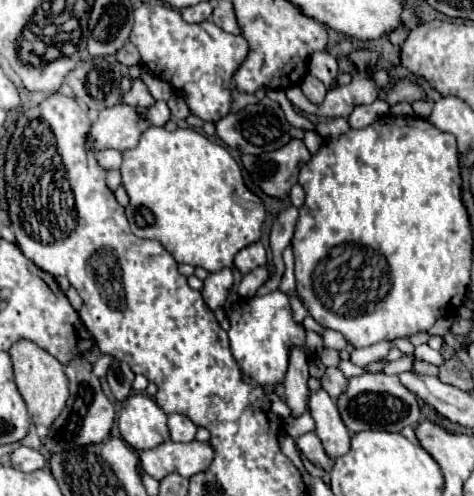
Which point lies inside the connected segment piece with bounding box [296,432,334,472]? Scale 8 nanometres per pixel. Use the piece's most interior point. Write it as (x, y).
(309, 444)

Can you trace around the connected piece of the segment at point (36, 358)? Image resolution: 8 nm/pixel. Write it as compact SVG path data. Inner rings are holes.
M18 340L8 350L8 354L14 364L14 376L16 376L18 390L28 406L28 412L34 424L50 428L52 422L62 412L66 398L68 398L68 376L64 374L64 366L52 354L44 352L44 348L40 348L38 344L32 344L30 340Z

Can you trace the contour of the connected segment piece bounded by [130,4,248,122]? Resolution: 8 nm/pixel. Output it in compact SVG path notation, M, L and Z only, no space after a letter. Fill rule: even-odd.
M140 4L134 10L130 42L136 44L142 66L156 78L168 82L174 92L184 98L194 116L204 122L216 122L230 112L230 80L244 56L248 56L248 42L244 36L226 34L210 20L188 24L176 8L166 4Z

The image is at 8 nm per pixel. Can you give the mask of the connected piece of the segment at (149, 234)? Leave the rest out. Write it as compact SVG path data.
M150 126L142 136L140 144L122 154L122 184L130 196L126 208L126 218L130 228L140 238L158 240L174 256L178 264L200 266L208 272L220 272L220 268L232 268L234 256L260 240L262 224L266 218L264 202L248 190L242 178L238 162L228 154L220 144L214 144L206 136L198 134L192 128L166 130Z

